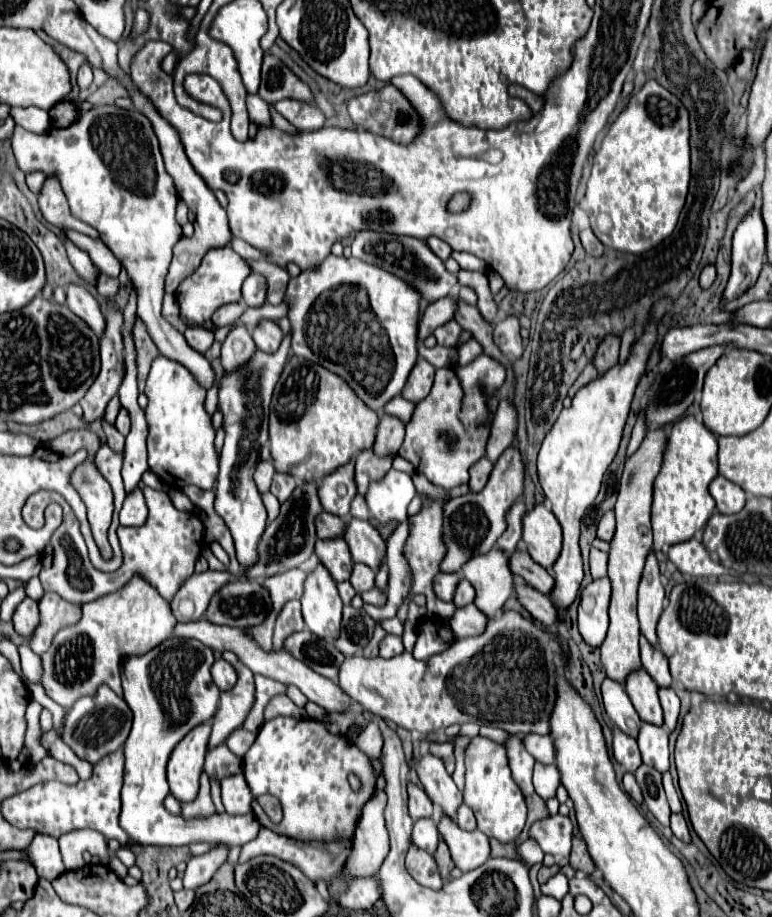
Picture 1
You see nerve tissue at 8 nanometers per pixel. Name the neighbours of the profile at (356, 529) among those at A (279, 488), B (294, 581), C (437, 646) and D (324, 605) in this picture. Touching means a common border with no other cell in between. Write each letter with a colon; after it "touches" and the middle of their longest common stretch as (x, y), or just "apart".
A: apart
B: apart
C: apart
D: apart

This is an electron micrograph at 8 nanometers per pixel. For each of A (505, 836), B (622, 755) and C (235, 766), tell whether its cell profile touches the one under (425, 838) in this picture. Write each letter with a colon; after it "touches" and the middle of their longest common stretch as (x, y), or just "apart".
A: apart
B: apart
C: apart

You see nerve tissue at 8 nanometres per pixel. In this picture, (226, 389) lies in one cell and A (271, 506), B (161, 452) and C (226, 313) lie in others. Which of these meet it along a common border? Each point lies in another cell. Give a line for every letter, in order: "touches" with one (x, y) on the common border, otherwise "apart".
A: touches (264, 507)
B: touches (218, 472)
C: apart

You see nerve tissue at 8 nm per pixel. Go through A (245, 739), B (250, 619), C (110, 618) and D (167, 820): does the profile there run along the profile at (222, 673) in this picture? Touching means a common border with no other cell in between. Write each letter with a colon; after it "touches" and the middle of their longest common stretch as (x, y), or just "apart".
A: apart
B: apart
C: apart
D: touches (211, 676)

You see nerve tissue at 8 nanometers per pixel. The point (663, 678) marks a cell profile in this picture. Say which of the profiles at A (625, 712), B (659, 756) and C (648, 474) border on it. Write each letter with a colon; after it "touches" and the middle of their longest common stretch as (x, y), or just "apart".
A: apart
B: apart
C: touches (639, 651)

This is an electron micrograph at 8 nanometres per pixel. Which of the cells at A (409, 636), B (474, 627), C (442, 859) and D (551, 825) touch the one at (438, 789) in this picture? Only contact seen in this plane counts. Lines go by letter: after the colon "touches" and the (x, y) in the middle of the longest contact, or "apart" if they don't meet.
A: apart
B: apart
C: apart
D: apart

